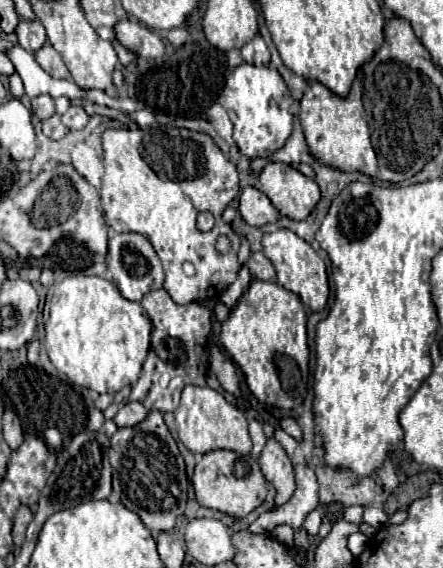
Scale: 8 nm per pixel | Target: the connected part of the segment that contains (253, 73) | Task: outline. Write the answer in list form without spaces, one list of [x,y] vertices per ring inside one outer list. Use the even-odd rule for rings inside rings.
[[[243,61],[227,75],[218,103],[229,113],[233,123],[233,141],[239,147],[239,153],[249,159],[271,157],[285,145],[293,131],[293,115],[289,111],[293,97],[283,77],[269,65],[255,67]]]

